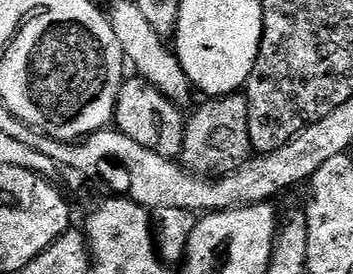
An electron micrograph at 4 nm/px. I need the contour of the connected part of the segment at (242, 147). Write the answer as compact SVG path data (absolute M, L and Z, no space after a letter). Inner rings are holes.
M242 93L224 94L221 98L208 97L204 106L194 107L195 115L186 119L185 144L181 155L181 165L184 170L201 178L224 178L229 172L237 172L241 164L253 157L251 141L249 140L249 108L246 97Z

